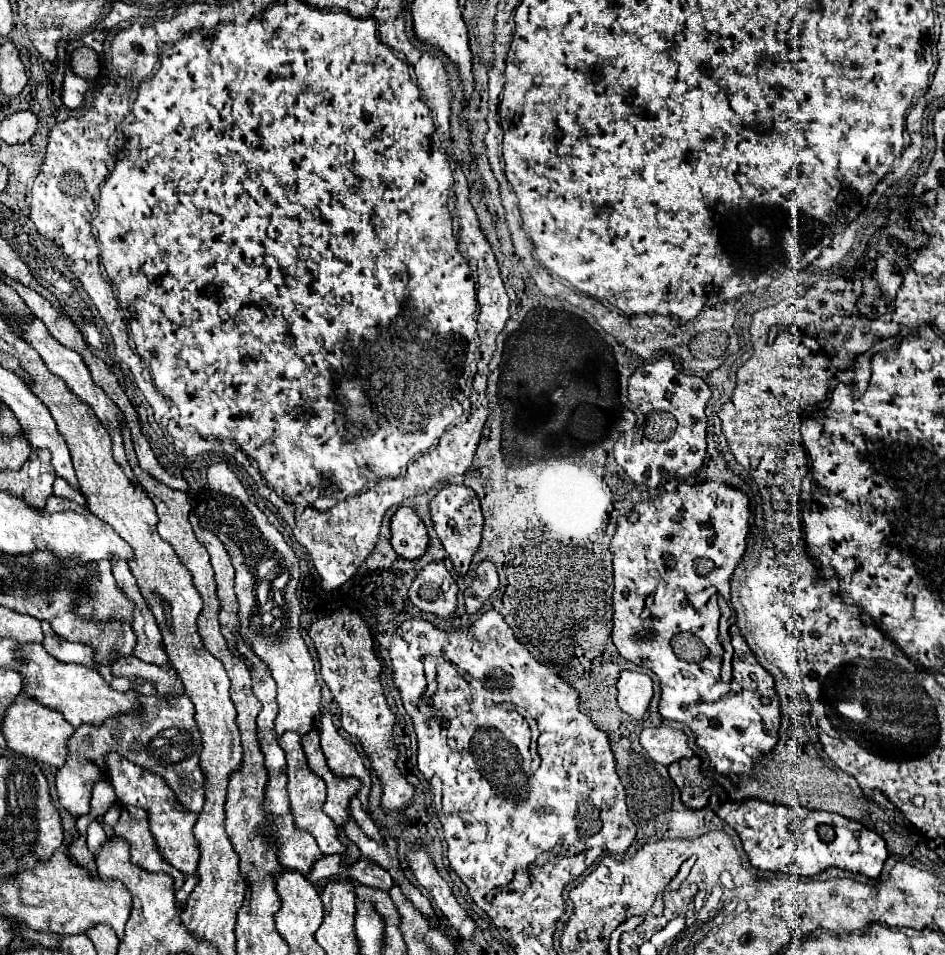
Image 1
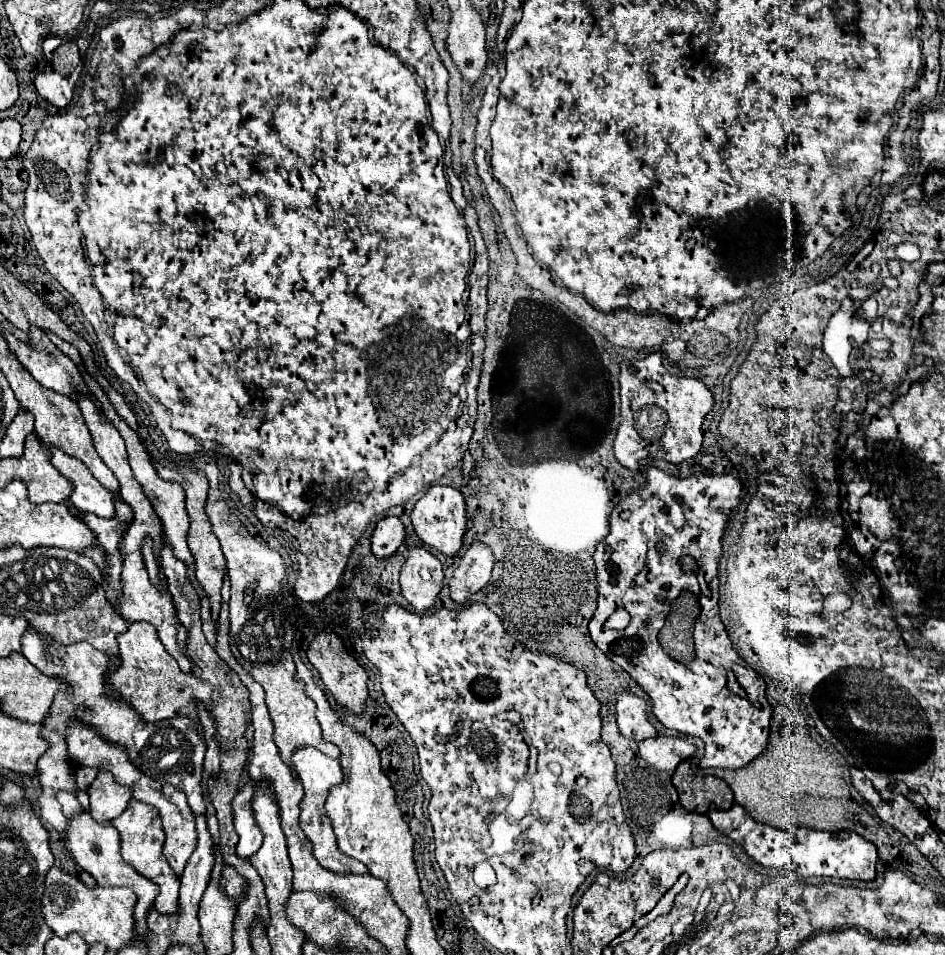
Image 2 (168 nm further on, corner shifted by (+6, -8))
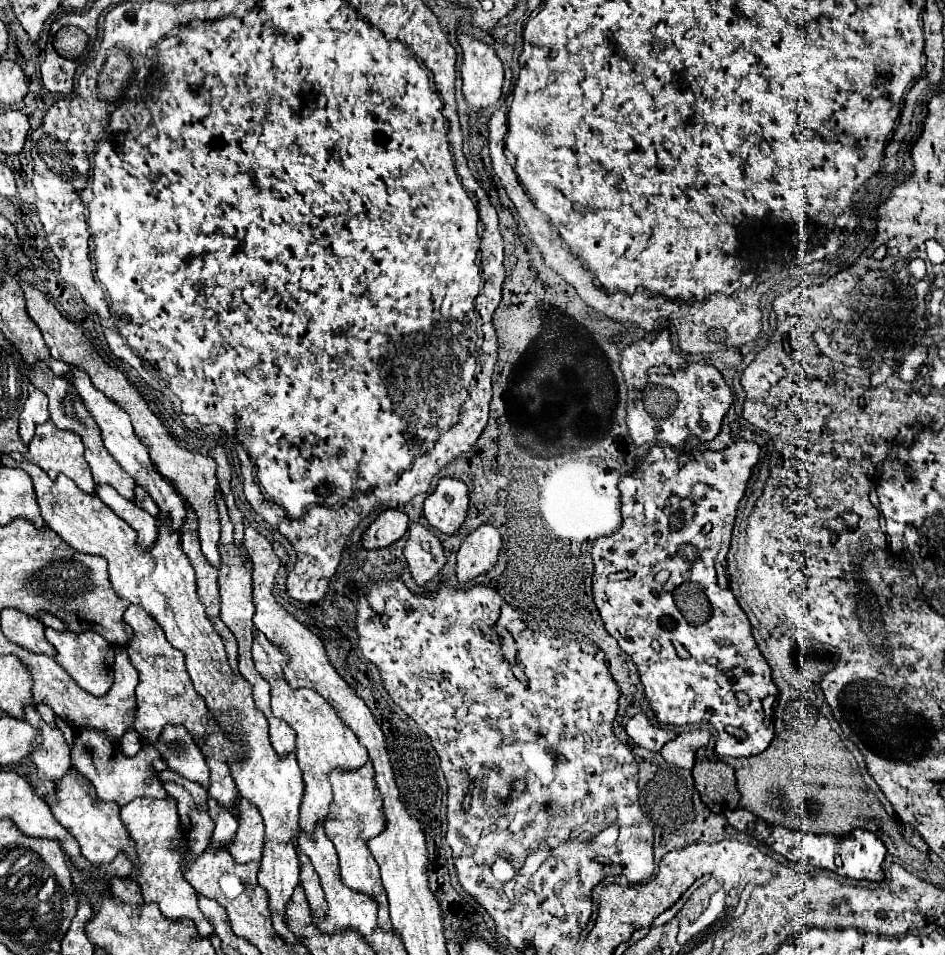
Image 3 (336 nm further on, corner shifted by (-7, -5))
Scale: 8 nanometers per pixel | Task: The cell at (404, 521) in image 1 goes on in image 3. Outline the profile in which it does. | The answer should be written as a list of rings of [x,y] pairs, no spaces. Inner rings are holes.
[[[398,509],[382,511],[362,533],[362,547],[380,549],[398,541],[408,529],[408,515]]]

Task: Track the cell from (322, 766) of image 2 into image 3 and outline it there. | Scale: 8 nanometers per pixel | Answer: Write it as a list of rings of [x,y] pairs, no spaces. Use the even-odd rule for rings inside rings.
[[[366,763],[354,773],[330,773],[330,783],[334,791],[334,807],[330,807],[330,819],[324,829],[338,851],[342,883],[354,891],[370,895],[378,903],[378,925],[384,931],[392,931],[394,927],[388,915],[386,891],[380,881],[380,867],[368,849],[368,841],[386,827],[386,819],[382,819],[382,795],[378,795],[378,787],[374,787],[374,767]]]

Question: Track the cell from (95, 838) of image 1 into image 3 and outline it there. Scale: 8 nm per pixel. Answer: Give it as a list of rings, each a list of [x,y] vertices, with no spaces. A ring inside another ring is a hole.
[[[26,707],[24,721],[40,731],[40,745],[32,747],[34,765],[50,779],[62,779],[70,769],[70,747],[58,727],[48,727],[46,721],[36,713],[36,707]]]

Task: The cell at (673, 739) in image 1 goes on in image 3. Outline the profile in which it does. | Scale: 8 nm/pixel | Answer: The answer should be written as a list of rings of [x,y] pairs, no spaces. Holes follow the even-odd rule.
[[[692,729],[686,733],[680,733],[676,739],[668,741],[662,747],[662,757],[676,765],[676,767],[686,767],[692,769],[694,765],[694,753],[698,747],[704,747],[710,739],[710,731],[708,729]]]

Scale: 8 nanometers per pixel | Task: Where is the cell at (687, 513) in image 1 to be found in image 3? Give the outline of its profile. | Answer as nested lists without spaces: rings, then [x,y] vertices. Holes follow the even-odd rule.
[[[738,441],[722,451],[710,451],[710,449],[696,449],[696,451],[690,451],[690,453],[684,453],[684,461],[682,461],[682,451],[678,449],[672,449],[672,447],[660,447],[660,445],[654,445],[646,459],[644,459],[644,473],[640,479],[634,479],[630,475],[622,477],[620,483],[618,483],[618,489],[620,489],[620,501],[622,501],[622,517],[624,517],[624,523],[622,527],[608,535],[608,537],[600,537],[594,541],[594,563],[596,563],[596,607],[602,615],[602,621],[608,629],[608,633],[618,641],[618,645],[630,655],[630,659],[634,661],[634,665],[638,667],[638,675],[640,675],[640,681],[644,685],[644,695],[650,703],[650,709],[654,711],[654,717],[662,723],[670,723],[670,725],[686,725],[686,723],[712,723],[718,731],[718,739],[716,739],[716,747],[718,747],[718,753],[722,757],[750,757],[750,755],[758,755],[762,753],[770,741],[772,741],[772,735],[774,735],[774,727],[772,727],[772,721],[766,717],[764,713],[764,707],[762,707],[762,699],[766,695],[776,695],[778,689],[772,681],[772,675],[770,675],[770,667],[766,663],[766,659],[760,655],[758,647],[756,647],[756,641],[752,637],[752,625],[746,617],[746,613],[742,611],[742,607],[738,605],[734,593],[730,589],[722,589],[718,585],[718,575],[716,575],[716,567],[722,565],[726,567],[726,555],[728,555],[728,547],[730,547],[730,535],[732,535],[732,527],[734,527],[734,519],[736,519],[736,509],[738,509],[738,503],[740,499],[744,497],[744,491],[746,491],[746,485],[748,485],[748,479],[750,479],[750,473],[752,473],[752,467],[760,461],[761,447],[754,441]],[[684,581],[698,581],[706,595],[708,595],[708,601],[710,601],[710,607],[712,607],[712,613],[708,617],[708,621],[704,621],[702,625],[694,627],[690,625],[684,615],[680,613],[680,609],[676,607],[674,603],[674,595],[672,591],[682,585]]]

